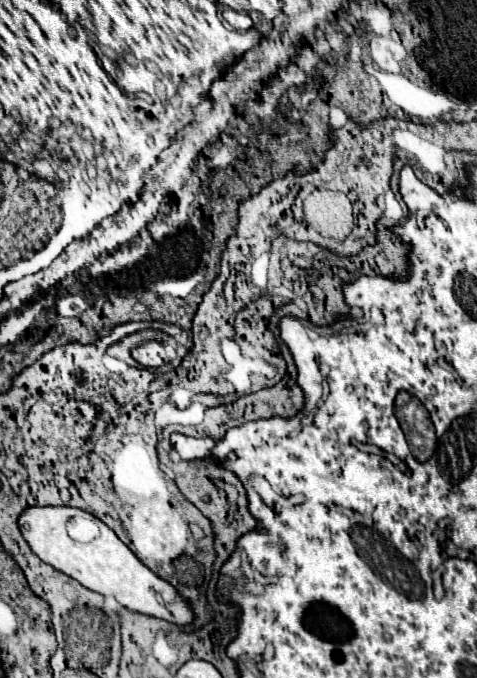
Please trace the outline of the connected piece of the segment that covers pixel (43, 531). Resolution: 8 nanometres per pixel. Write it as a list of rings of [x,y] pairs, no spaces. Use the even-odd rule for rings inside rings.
[[[36,506],[28,508],[20,516],[18,524],[22,528],[22,536],[40,560],[78,580],[84,588],[102,596],[112,596],[118,604],[132,612],[162,618],[176,626],[188,626],[194,622],[196,616],[188,600],[170,582],[146,568],[136,554],[94,514],[70,506]]]

